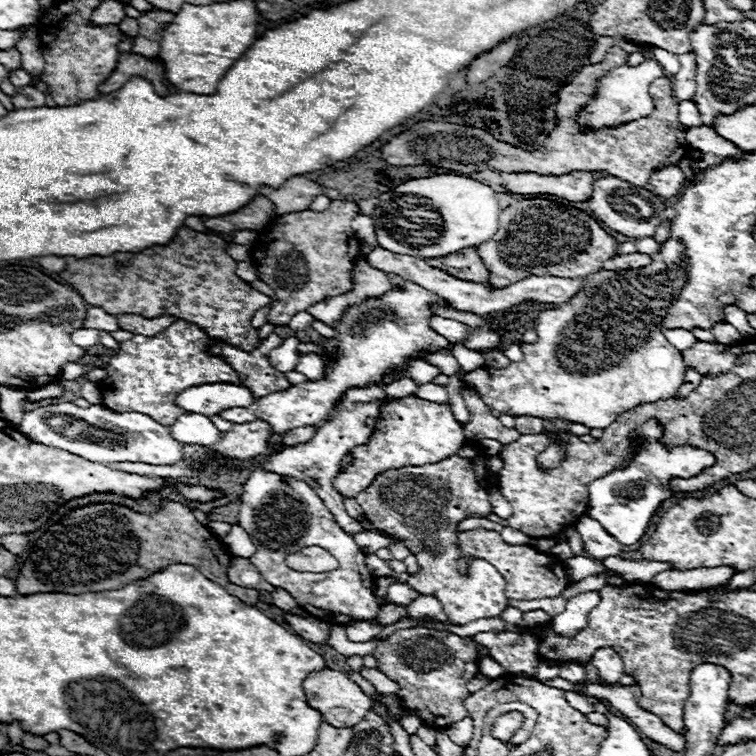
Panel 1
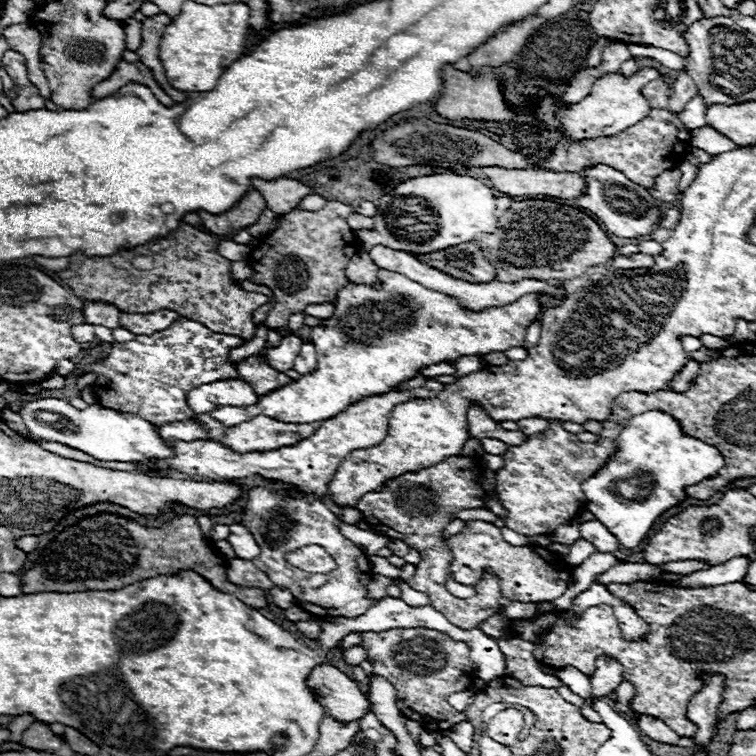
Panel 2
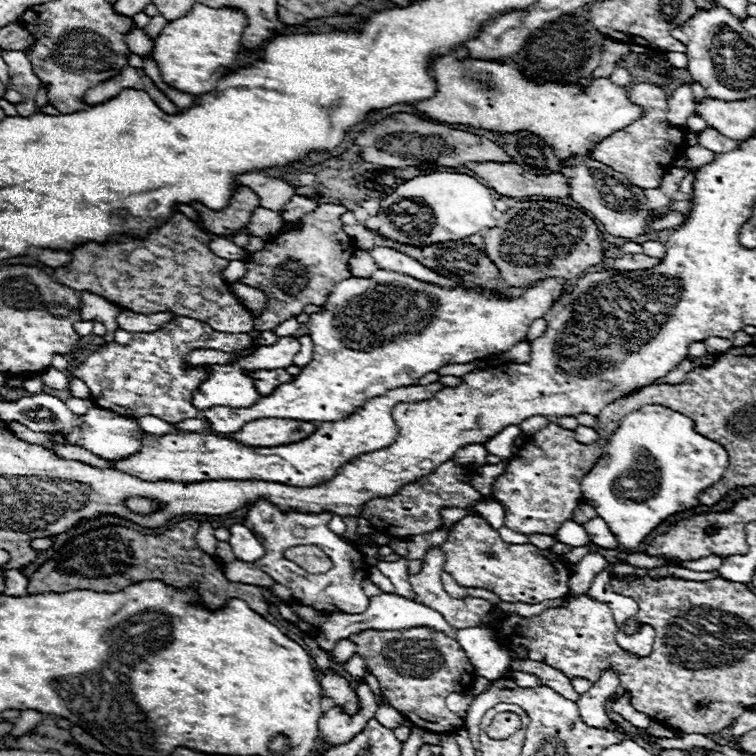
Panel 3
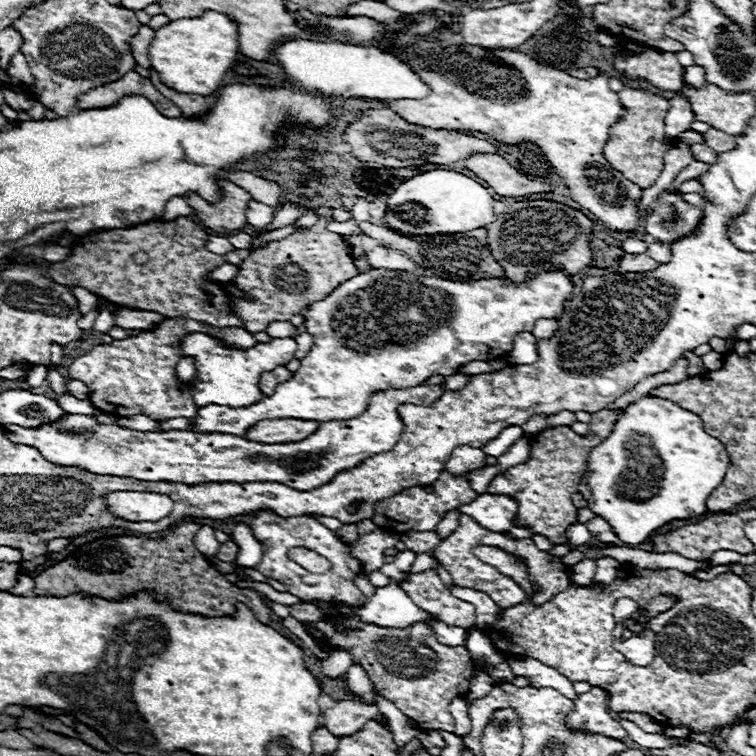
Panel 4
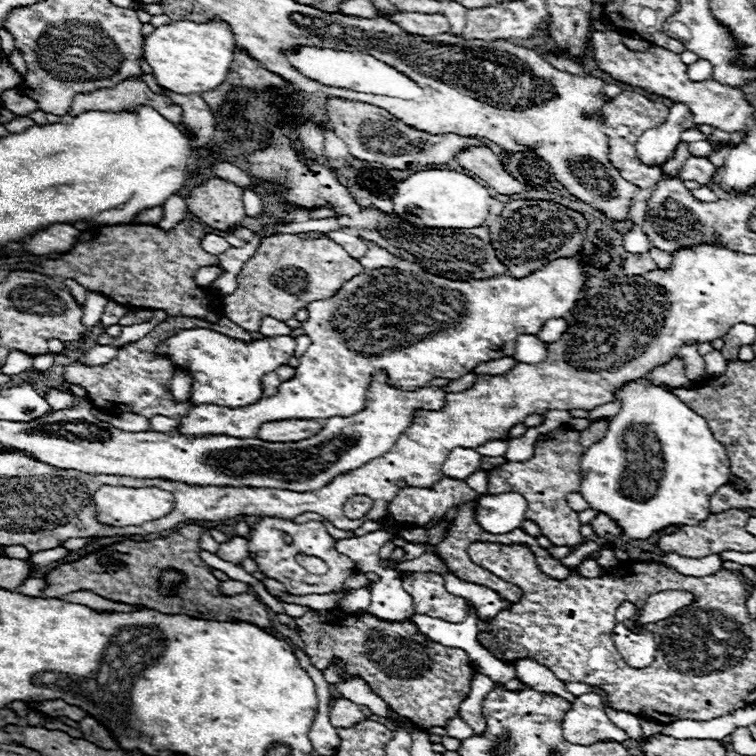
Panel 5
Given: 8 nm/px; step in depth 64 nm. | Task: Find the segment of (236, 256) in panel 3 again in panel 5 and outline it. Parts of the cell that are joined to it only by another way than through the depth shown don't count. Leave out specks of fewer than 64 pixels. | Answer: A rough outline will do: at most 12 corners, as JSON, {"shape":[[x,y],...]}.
{"shape":[[216,234],[202,236],[202,250],[218,256],[230,244]]}

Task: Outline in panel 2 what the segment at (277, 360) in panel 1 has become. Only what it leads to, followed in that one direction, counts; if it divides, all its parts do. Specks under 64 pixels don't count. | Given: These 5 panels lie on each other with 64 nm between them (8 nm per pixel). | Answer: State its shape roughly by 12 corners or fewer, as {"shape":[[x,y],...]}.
{"shape":[[284,336],[264,352],[272,368],[286,372],[294,366],[302,340]]}

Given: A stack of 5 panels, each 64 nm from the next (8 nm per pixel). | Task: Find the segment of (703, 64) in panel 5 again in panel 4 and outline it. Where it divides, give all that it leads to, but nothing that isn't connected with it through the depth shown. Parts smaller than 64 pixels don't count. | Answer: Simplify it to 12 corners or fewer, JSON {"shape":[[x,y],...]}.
{"shape":[[692,64],[684,72],[688,84],[702,86],[706,70]]}

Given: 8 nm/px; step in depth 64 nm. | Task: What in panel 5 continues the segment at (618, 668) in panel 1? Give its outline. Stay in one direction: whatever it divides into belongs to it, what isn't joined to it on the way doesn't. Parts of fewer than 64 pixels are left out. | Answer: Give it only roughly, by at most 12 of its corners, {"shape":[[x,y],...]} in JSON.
{"shape":[[584,694],[564,714],[574,744],[630,736],[608,720],[602,700]]}

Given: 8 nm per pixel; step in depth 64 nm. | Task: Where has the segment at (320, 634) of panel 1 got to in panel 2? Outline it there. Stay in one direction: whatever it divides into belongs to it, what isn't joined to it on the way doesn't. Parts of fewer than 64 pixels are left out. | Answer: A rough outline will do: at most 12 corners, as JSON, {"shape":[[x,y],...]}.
{"shape":[[296,622],[296,628],[306,636],[316,640],[322,632],[322,624]]}

